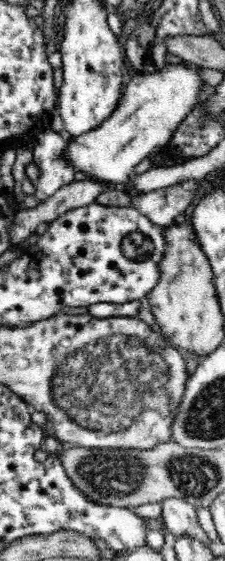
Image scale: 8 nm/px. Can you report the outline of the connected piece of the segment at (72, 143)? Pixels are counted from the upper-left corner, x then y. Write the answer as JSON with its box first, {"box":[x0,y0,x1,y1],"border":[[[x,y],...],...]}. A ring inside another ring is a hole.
{"box":[62,62,205,184],"border":[[[185,62],[188,66],[168,64],[159,73],[153,75],[138,74],[127,78],[124,91],[115,111],[98,124],[92,131],[71,137],[65,143],[62,158],[76,171],[83,172],[88,178],[101,181],[104,184],[128,184],[134,177],[133,169],[149,154],[164,152],[164,144],[168,143],[178,124],[196,107],[200,86],[205,82],[200,78],[197,64]]]}

